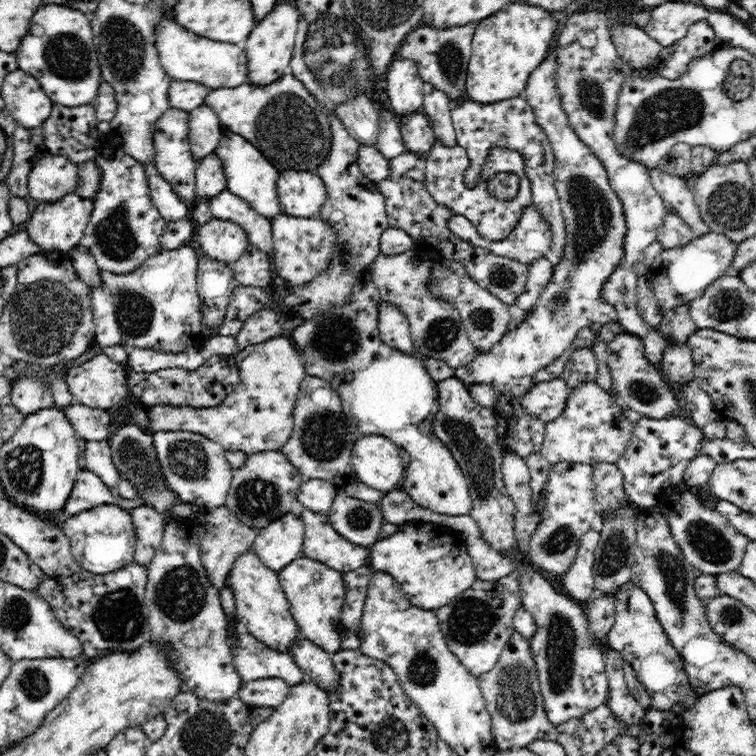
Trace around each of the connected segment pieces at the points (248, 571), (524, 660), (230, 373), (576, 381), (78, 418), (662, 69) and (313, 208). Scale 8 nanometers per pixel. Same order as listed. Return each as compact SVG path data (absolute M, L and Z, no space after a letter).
M248 550L236 558L227 582L236 601L236 619L243 628L268 648L288 653L288 648L298 640L300 632L279 583L278 573L268 568L254 551Z
M514 632L502 650L496 667L478 677L477 682L491 716L492 737L499 749L528 747L536 740L557 741L558 730L548 721L542 705L538 671L528 638Z
M122 345L104 347L114 362L124 364L128 379L130 395L148 405L169 404L170 406L193 406L194 408L217 407L225 398L241 384L240 369L233 355L218 355L208 358L196 370L182 368L166 368L156 372L134 372L127 364L129 348Z
M579 348L572 353L564 367L562 376L570 389L578 388L586 382L596 383L598 359L591 348Z
M73 402L62 409L74 430L76 436L84 441L109 440L112 436L110 415L107 411L90 408Z
M696 22L690 26L684 38L662 47L651 68L664 78L677 79L686 72L691 60L716 49L713 40L714 31L708 23Z
M280 171L277 194L283 213L296 218L318 217L327 202L324 181L310 171Z

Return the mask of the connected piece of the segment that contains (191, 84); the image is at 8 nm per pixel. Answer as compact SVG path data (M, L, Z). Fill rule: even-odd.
M172 80L168 90L170 107L190 112L204 105L210 89L194 81Z

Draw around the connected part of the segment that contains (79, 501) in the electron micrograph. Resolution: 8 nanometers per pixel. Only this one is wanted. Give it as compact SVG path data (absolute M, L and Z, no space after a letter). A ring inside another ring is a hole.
M80 469L76 475L71 493L65 500L63 512L67 515L80 514L101 504L115 504L127 507L128 499L112 493L102 479L88 469Z

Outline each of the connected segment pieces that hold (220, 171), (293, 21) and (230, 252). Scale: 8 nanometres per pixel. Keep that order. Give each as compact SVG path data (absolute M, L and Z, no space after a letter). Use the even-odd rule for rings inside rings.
M216 153L207 154L197 163L195 188L198 202L208 201L212 196L227 189L224 165Z
M276 1L273 9L255 24L243 43L248 59L248 83L267 85L284 75L293 55L299 20L300 13L294 1Z
M213 217L207 224L196 225L196 228L201 255L228 265L238 261L250 244L244 229L230 220Z

